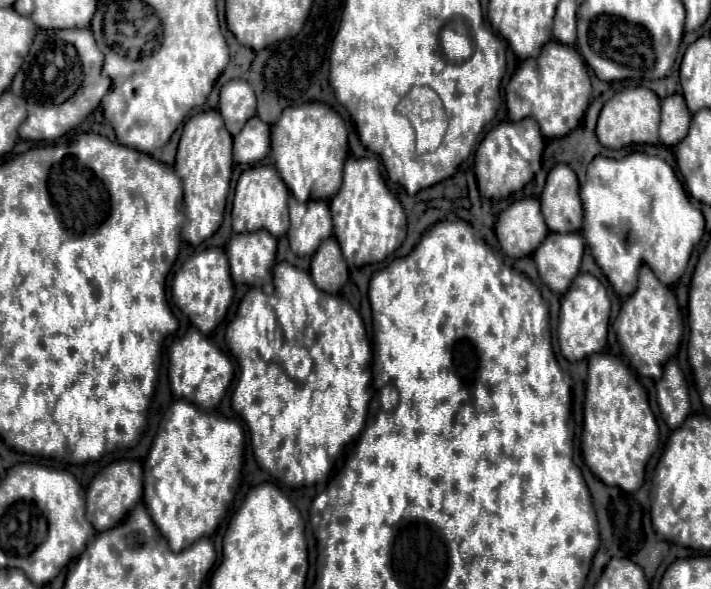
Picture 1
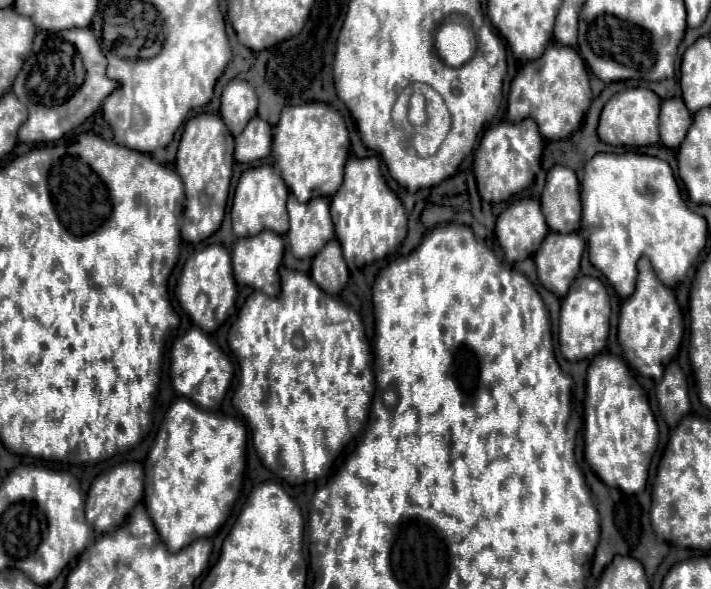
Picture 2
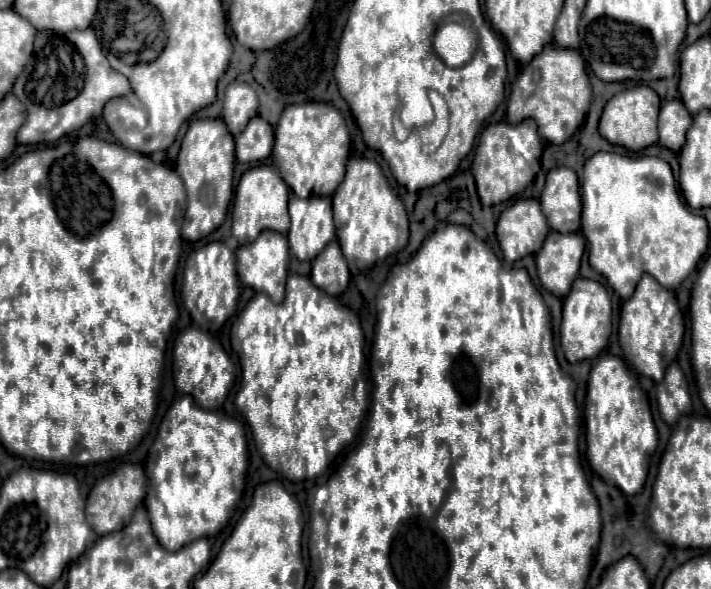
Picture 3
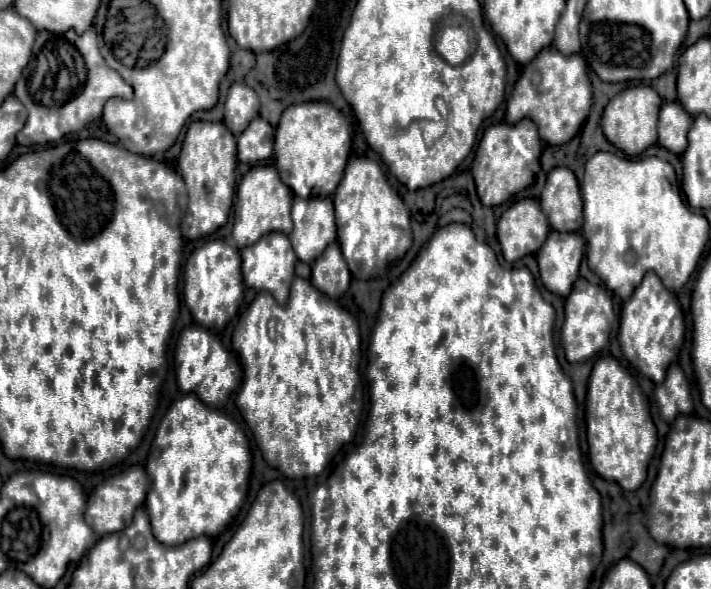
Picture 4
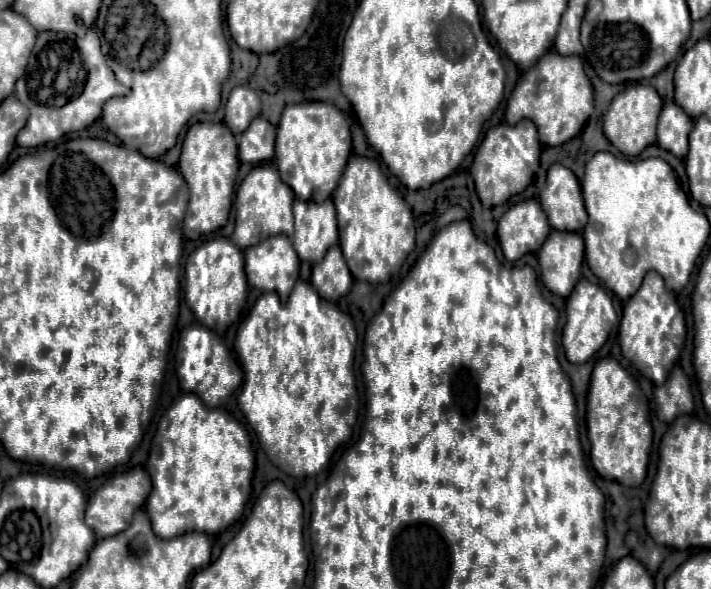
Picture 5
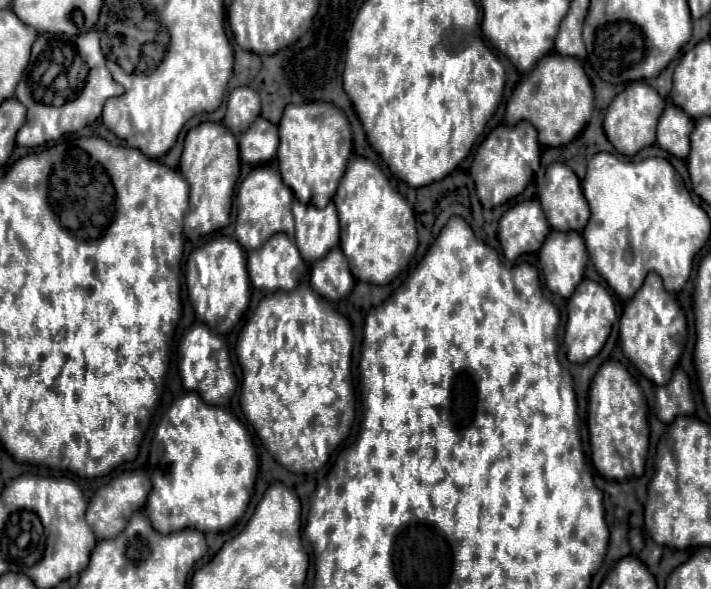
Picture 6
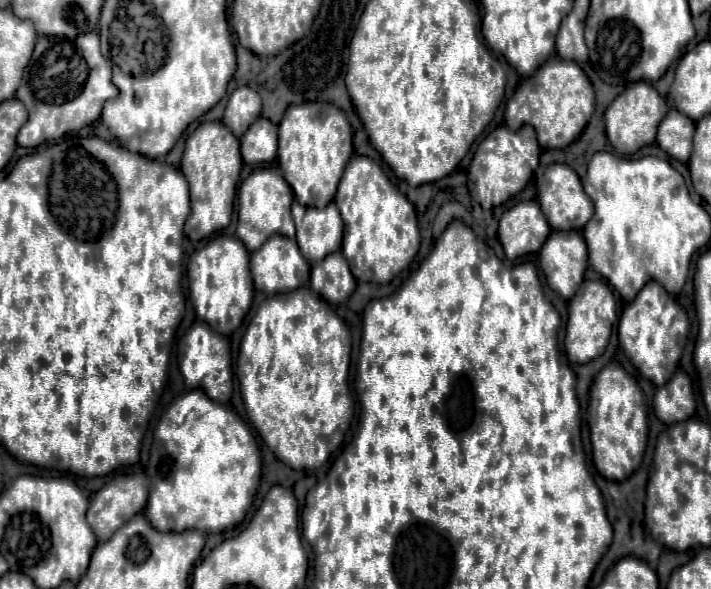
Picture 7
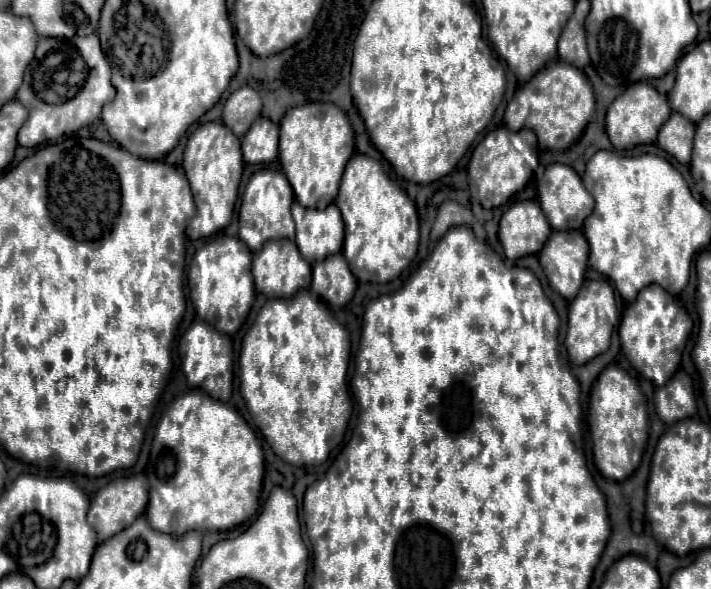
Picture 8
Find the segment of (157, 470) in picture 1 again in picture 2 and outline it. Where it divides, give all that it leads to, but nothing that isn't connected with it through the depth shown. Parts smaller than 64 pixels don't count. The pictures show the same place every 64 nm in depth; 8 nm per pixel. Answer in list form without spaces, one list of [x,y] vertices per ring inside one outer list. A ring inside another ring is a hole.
[[[179,398],[166,414],[156,440],[164,442],[162,454],[150,454],[144,464],[144,504],[170,552],[178,552],[198,538],[212,536],[228,518],[241,489],[245,469],[246,426],[242,420],[198,408]]]

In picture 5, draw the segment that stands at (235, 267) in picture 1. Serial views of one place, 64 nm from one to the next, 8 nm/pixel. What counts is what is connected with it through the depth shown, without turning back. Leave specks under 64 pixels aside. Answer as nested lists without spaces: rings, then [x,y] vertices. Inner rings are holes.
[[[284,234],[270,236],[260,244],[244,250],[244,270],[248,276],[248,284],[276,292],[280,300],[288,300],[294,282],[298,280],[300,260],[292,248],[292,242]]]

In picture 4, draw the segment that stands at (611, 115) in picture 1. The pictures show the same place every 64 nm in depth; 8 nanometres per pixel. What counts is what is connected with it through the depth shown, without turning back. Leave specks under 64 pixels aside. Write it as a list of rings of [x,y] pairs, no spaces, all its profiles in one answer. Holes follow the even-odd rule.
[[[634,86],[634,88],[622,90],[604,108],[602,132],[616,148],[620,148],[622,152],[626,152],[630,156],[636,156],[636,154],[644,152],[648,146],[656,144],[656,140],[658,140],[656,122],[658,122],[660,106],[662,106],[662,98],[650,86]]]

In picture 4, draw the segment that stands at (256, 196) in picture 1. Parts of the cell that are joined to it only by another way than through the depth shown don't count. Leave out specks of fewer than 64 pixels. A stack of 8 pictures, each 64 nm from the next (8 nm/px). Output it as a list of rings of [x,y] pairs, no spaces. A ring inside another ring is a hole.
[[[254,166],[250,168],[242,182],[238,184],[236,204],[234,204],[234,230],[232,236],[238,248],[246,248],[254,244],[260,236],[268,232],[292,232],[292,218],[290,218],[290,204],[292,204],[292,190],[282,184],[274,166]]]

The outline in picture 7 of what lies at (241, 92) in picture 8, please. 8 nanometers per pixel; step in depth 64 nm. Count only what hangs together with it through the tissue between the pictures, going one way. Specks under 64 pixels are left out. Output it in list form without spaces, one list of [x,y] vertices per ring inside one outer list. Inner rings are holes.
[[[240,86],[230,94],[222,122],[232,130],[236,138],[240,138],[248,130],[248,126],[260,116],[260,108],[262,104],[258,92],[250,86]]]

